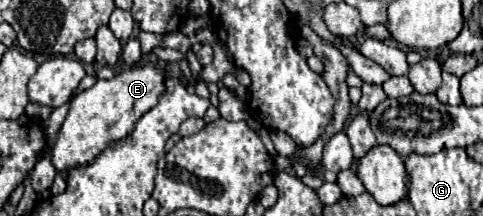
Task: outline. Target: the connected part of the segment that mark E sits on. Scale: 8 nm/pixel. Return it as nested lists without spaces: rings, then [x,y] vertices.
[[[154,63],[134,65],[124,69],[114,79],[98,79],[90,89],[84,89],[82,93],[74,95],[70,99],[70,113],[66,115],[56,143],[50,149],[50,159],[56,171],[70,171],[74,167],[90,165],[112,141],[124,139],[128,133],[132,133],[136,121],[152,109],[160,95],[164,93],[164,79],[166,75],[160,73],[160,67]]]

